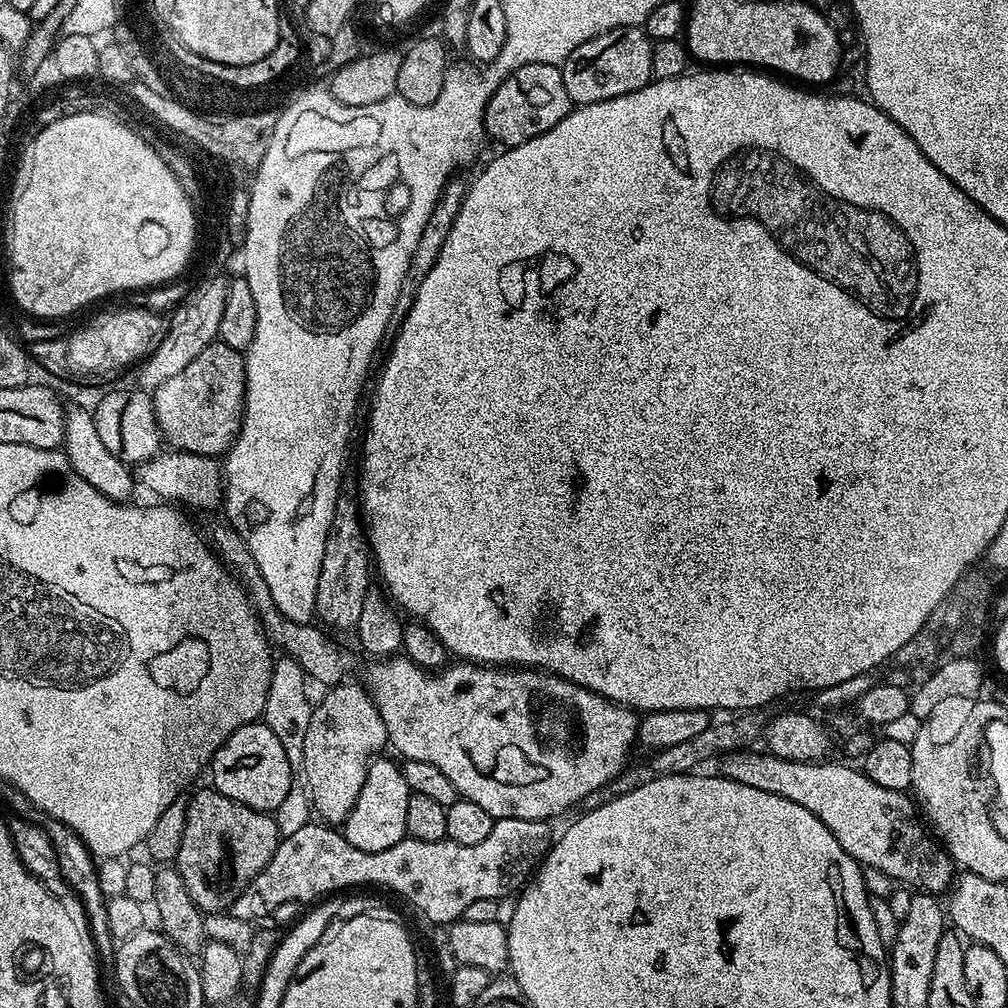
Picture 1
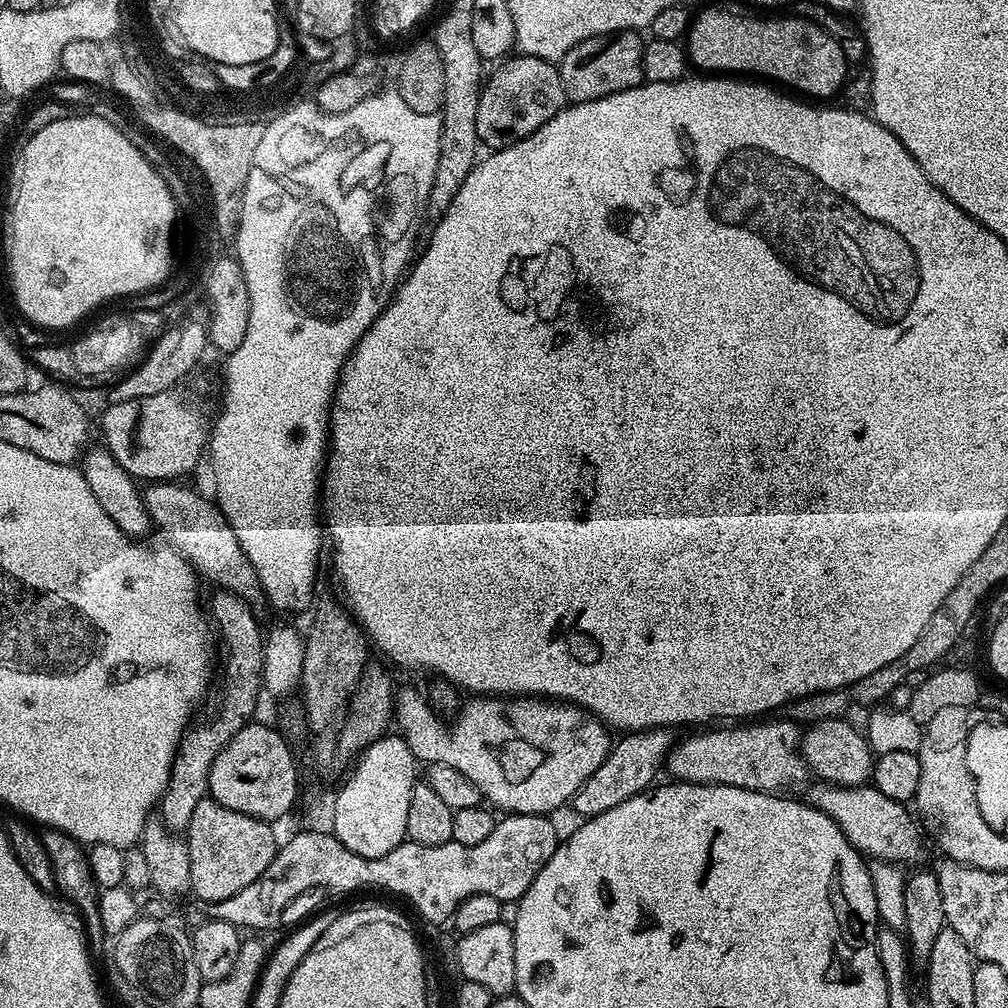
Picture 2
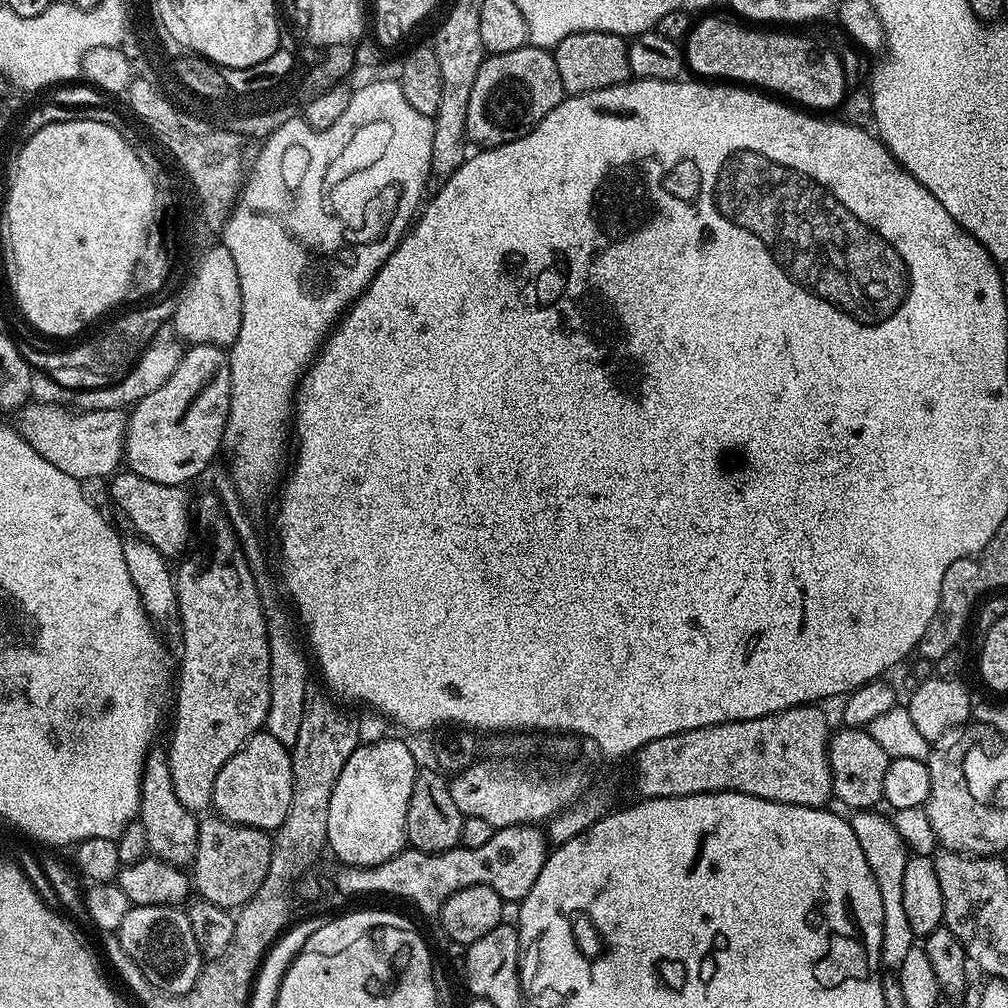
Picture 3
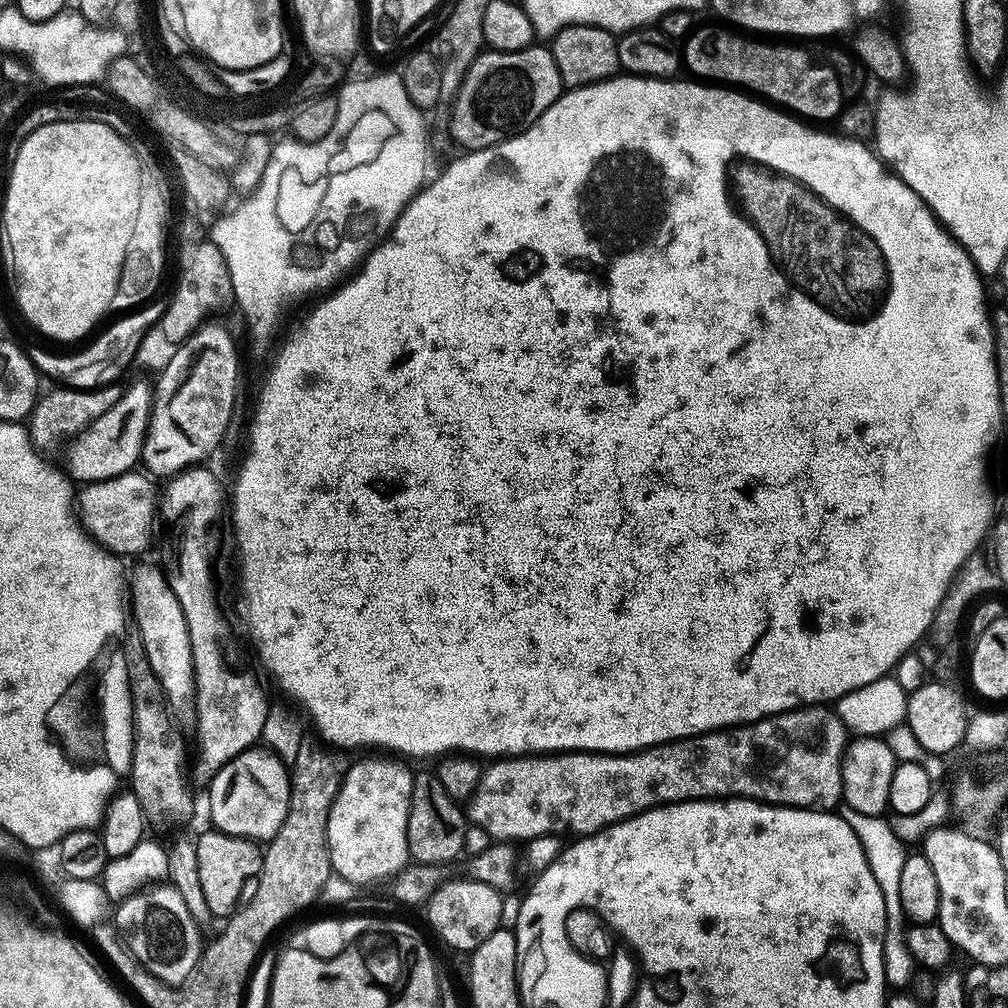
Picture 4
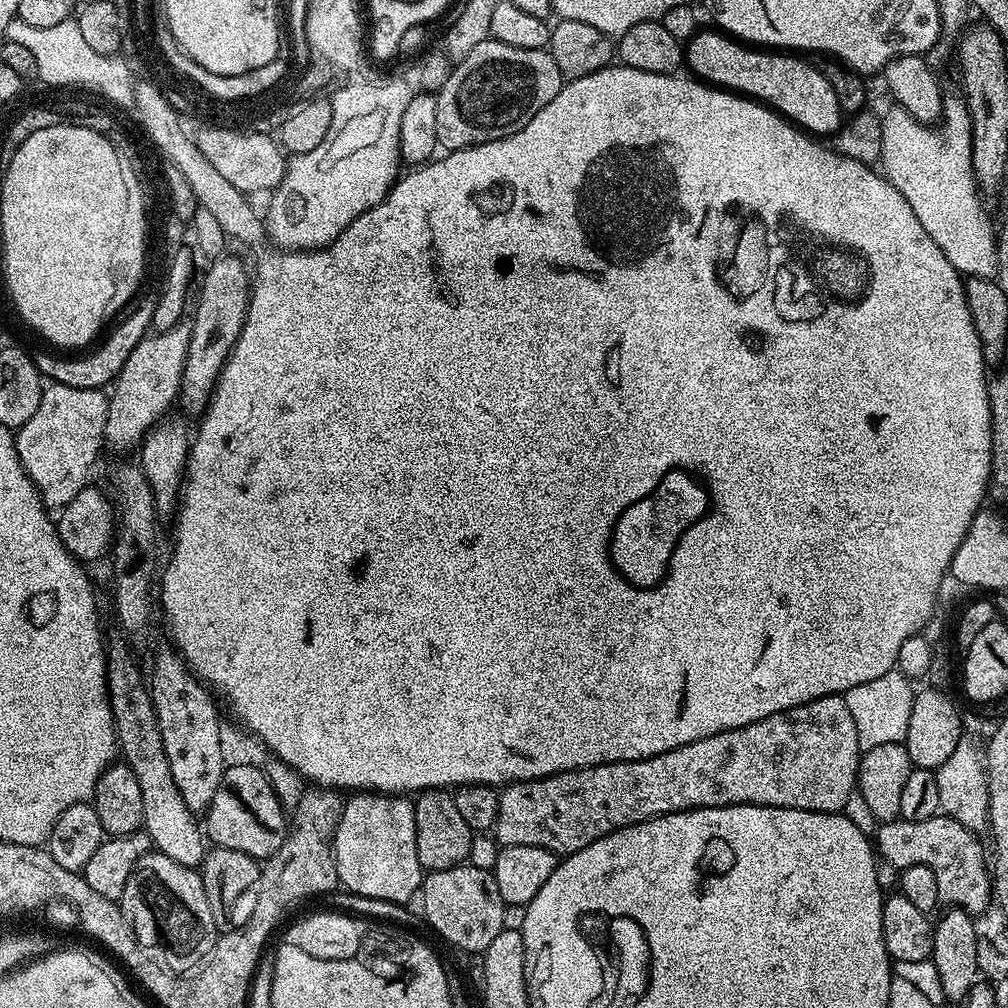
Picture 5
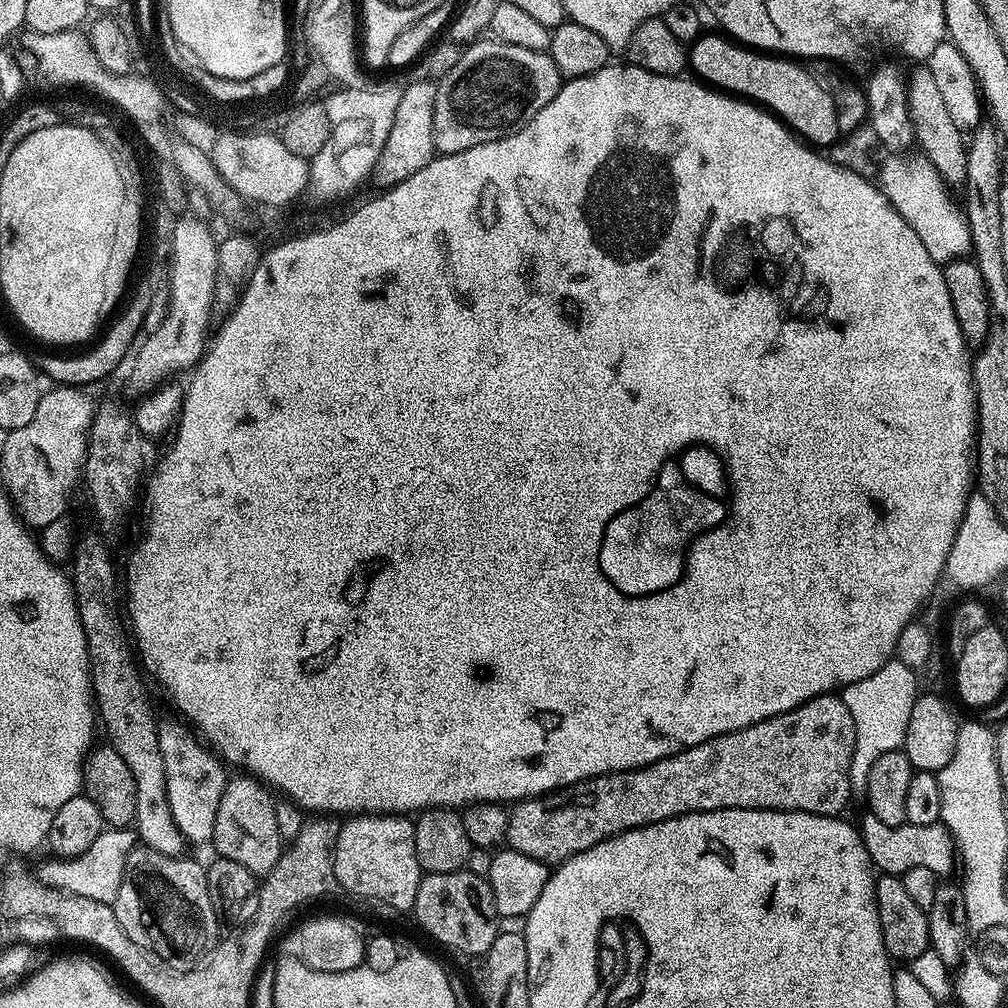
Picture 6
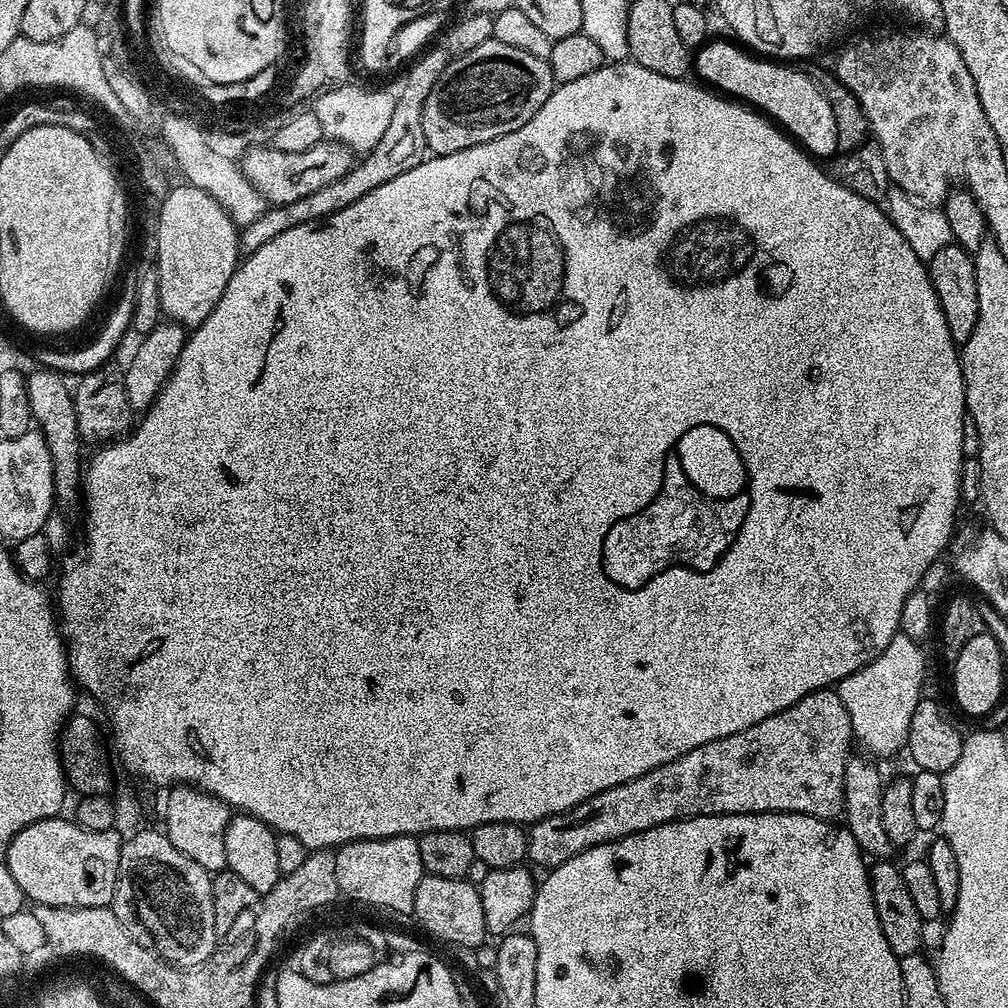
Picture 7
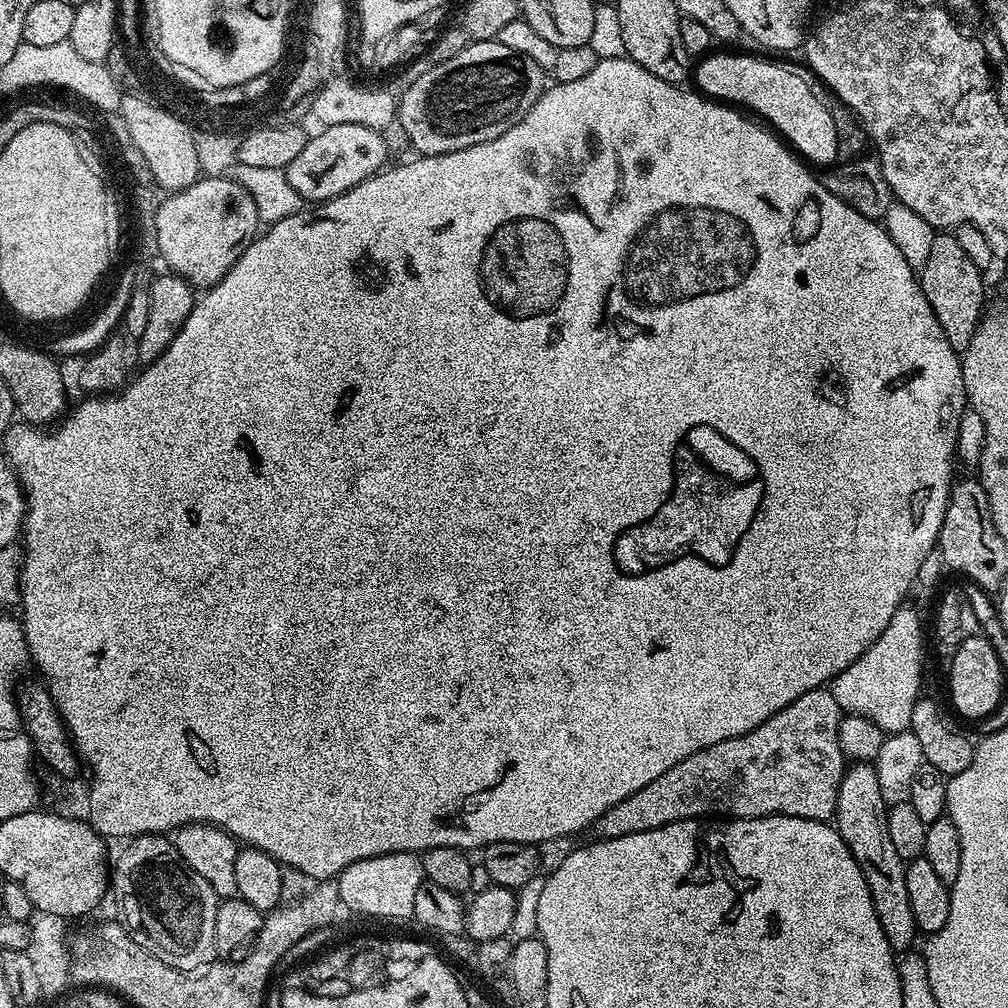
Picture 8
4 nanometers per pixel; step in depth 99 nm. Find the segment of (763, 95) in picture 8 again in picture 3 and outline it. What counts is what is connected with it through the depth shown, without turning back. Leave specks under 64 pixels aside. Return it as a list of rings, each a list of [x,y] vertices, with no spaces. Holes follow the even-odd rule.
[[[705,15],[705,20],[697,19],[693,23],[692,31],[688,33],[686,37],[686,43],[683,45],[682,51],[686,57],[686,64],[689,69],[692,68],[697,77],[700,78],[715,78],[720,82],[735,82],[740,86],[751,86],[756,90],[763,90],[768,94],[775,94],[777,97],[783,98],[785,101],[791,102],[793,105],[799,106],[804,110],[820,110],[816,108],[836,108],[839,109],[844,103],[844,97],[846,95],[846,85],[844,82],[844,75],[842,74],[842,66],[840,65],[840,59],[836,57],[835,51],[829,50],[828,52],[824,48],[819,48],[812,40],[807,40],[804,36],[795,36],[792,32],[759,32],[761,30],[756,26],[749,26],[747,23],[738,22],[735,24],[732,20],[723,20],[720,16],[708,16]]]

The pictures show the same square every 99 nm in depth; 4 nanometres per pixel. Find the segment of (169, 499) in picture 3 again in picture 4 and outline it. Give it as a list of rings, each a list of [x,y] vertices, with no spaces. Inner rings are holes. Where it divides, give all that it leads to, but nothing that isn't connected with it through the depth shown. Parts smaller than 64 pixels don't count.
[[[140,470],[83,485],[76,496],[76,514],[86,534],[116,556],[132,556],[150,544],[156,520],[156,488]]]

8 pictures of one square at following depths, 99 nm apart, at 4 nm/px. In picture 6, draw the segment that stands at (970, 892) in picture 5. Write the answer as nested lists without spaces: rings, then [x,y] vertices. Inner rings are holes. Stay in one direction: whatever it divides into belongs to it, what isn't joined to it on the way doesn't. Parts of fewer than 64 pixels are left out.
[[[865,811],[864,817],[858,820],[860,837],[866,846],[866,854],[870,854],[873,869],[881,873],[888,874],[895,870],[903,874],[907,868],[912,868],[916,864],[926,866],[934,870],[937,878],[944,878],[952,867],[957,867],[958,853],[956,843],[952,840],[952,835],[943,823],[931,824],[930,826],[914,826],[913,824],[903,824],[895,828],[886,826],[872,812]]]

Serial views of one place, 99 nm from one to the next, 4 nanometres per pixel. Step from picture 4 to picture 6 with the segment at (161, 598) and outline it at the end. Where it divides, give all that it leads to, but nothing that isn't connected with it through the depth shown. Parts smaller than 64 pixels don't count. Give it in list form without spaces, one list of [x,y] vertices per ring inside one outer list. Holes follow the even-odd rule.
[[[161,723],[158,731],[162,762],[166,766],[166,798],[170,798],[170,814],[174,814],[174,822],[189,845],[207,845],[214,834],[218,804],[222,802],[225,765],[207,747],[202,748],[196,742],[197,737],[190,736],[180,725]]]

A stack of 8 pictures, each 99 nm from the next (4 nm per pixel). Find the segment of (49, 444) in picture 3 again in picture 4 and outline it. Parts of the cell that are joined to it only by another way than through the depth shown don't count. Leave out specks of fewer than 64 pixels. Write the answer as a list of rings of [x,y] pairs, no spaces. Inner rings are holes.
[[[136,380],[129,388],[125,387],[118,402],[114,402],[114,406],[106,410],[106,414],[99,416],[89,428],[75,437],[68,460],[71,479],[87,485],[133,471],[142,460],[144,440],[152,423],[153,401],[154,388],[149,381],[147,384],[144,380]]]

